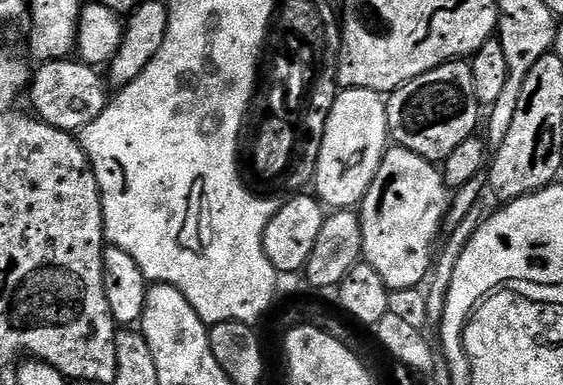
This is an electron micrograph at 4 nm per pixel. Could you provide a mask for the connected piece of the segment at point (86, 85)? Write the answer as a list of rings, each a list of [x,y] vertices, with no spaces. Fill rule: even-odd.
[[[52,60],[38,68],[31,79],[29,98],[31,94],[30,109],[42,122],[58,130],[78,132],[101,116],[109,101],[109,86],[96,67],[78,60]]]

